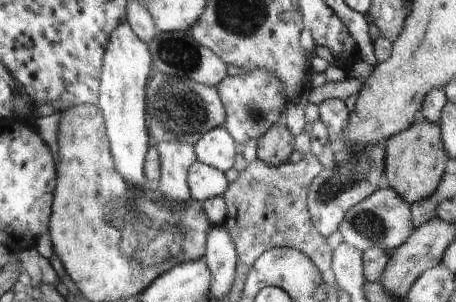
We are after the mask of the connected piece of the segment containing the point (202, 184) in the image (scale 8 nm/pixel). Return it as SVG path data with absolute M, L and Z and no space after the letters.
M198 159L191 165L188 181L190 182L191 197L199 202L223 196L230 187L223 170L200 163Z

